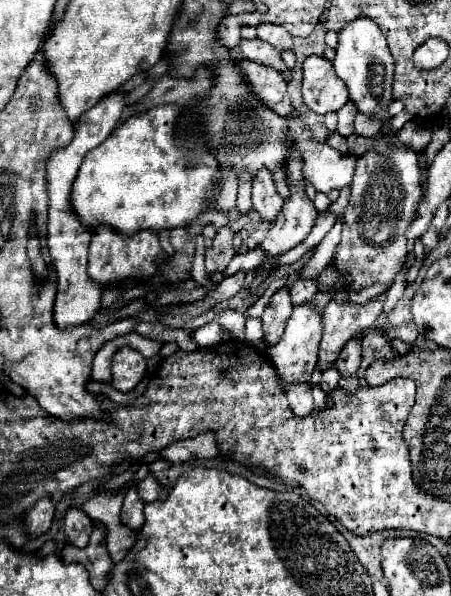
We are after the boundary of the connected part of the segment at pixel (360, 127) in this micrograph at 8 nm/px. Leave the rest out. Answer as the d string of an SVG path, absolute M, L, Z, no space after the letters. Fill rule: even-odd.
M358 113L354 120L354 133L365 137L374 137L379 132L380 123L376 117Z

